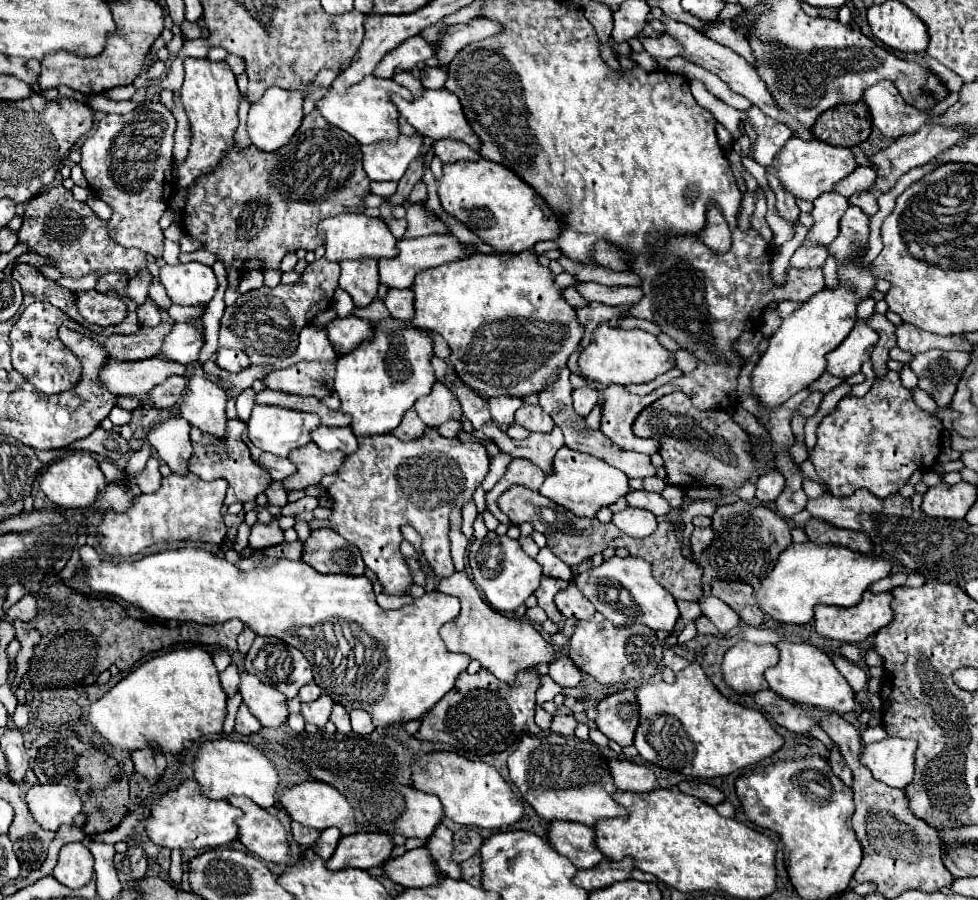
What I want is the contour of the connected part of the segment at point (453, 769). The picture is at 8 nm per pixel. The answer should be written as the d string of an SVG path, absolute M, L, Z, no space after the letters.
M419 753L411 765L413 787L437 795L443 803L445 817L459 825L501 829L523 819L525 807L513 787L499 775L499 771L481 761L469 761L457 753Z

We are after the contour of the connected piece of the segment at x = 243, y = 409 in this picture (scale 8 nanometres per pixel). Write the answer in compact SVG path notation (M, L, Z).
M247 389L245 393L241 393L237 397L237 415L241 421L247 421L249 415L251 415L251 409L253 409L253 397L255 397L255 391L253 389Z

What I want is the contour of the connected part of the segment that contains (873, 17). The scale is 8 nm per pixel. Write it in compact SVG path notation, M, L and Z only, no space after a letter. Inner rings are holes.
M887 1L867 9L867 21L877 39L887 47L905 53L921 53L927 49L925 23L905 5Z

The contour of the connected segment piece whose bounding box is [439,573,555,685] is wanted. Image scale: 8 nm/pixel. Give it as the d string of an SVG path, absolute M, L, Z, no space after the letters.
M453 573L439 583L439 591L455 595L461 601L461 613L455 621L441 627L441 637L449 651L465 653L471 659L477 659L485 669L505 683L513 683L515 673L539 663L551 663L555 659L553 647L543 639L543 635L529 623L519 619L509 619L499 611L491 609L479 595L477 587L465 573Z

